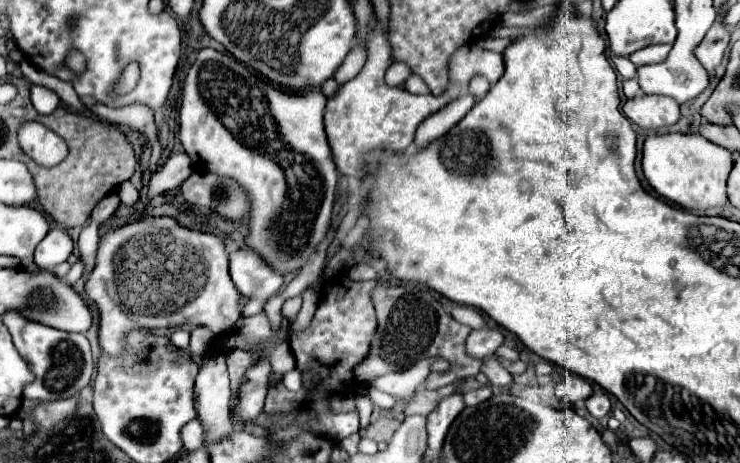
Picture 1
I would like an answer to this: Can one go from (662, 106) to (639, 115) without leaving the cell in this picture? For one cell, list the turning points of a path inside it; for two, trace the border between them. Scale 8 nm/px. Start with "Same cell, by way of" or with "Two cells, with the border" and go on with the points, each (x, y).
Same cell, by way of (650, 113)

